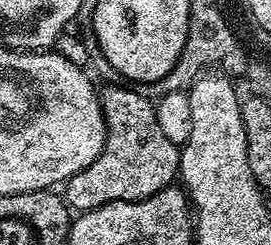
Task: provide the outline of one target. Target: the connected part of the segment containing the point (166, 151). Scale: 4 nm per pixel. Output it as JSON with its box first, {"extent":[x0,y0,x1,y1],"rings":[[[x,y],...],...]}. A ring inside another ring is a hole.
{"extent":[64,85,180,211],"rings":[[[129,85],[101,87],[102,115],[106,117],[106,143],[88,168],[76,172],[64,184],[64,197],[71,211],[95,210],[109,202],[135,202],[144,200],[164,187],[171,185],[179,177],[178,164],[180,148],[160,132],[160,124],[156,120],[155,103],[151,99],[138,94],[137,89]]]}

